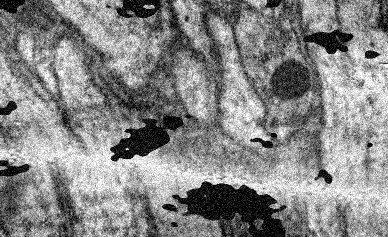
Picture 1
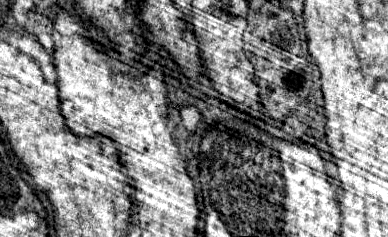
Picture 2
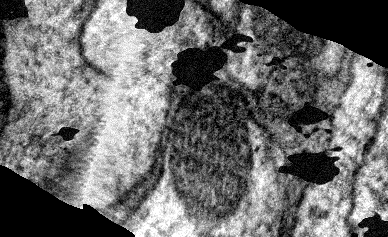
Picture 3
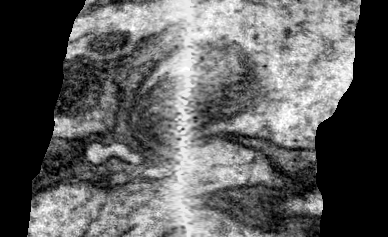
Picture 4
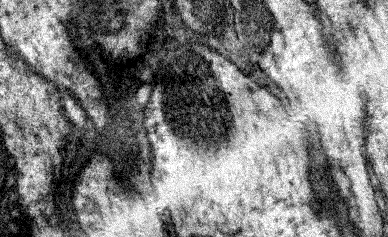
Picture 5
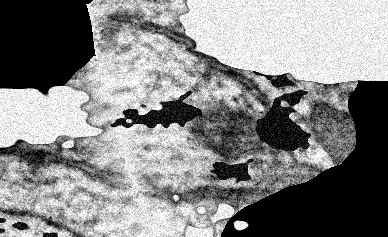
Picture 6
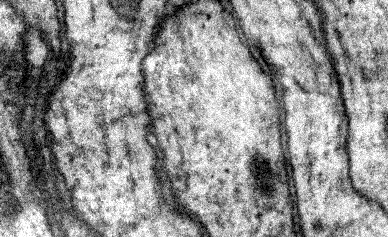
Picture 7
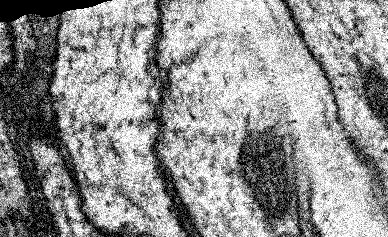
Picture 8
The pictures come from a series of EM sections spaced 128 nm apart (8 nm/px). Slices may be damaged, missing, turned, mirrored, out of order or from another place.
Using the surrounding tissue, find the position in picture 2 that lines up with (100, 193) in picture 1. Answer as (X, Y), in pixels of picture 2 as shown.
(89, 191)

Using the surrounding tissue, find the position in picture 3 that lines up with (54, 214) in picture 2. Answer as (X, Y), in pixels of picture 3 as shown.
(17, 131)

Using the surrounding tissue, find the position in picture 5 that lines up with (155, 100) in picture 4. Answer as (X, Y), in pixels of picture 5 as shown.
(211, 89)

